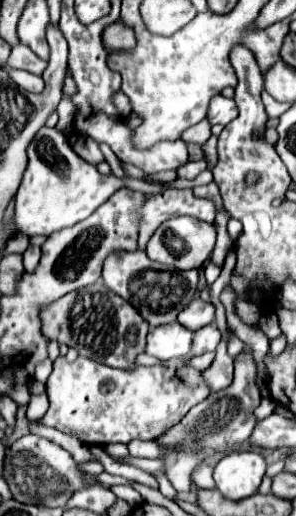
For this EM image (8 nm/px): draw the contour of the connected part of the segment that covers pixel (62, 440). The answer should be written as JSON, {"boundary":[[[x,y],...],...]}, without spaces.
{"boundary":[[[29,425],[31,427],[31,433],[37,433],[37,435],[41,435],[41,437],[47,437],[47,439],[51,439],[51,441],[55,441],[55,443],[59,443],[61,447],[65,447],[71,455],[73,455],[73,459],[77,461],[77,463],[87,463],[87,461],[99,461],[91,451],[89,451],[89,447],[87,445],[83,445],[79,439],[73,439],[73,437],[67,437],[67,435],[63,435],[63,433],[59,433],[59,431],[55,431],[55,429],[49,429],[49,427],[43,427],[43,425]]]}

